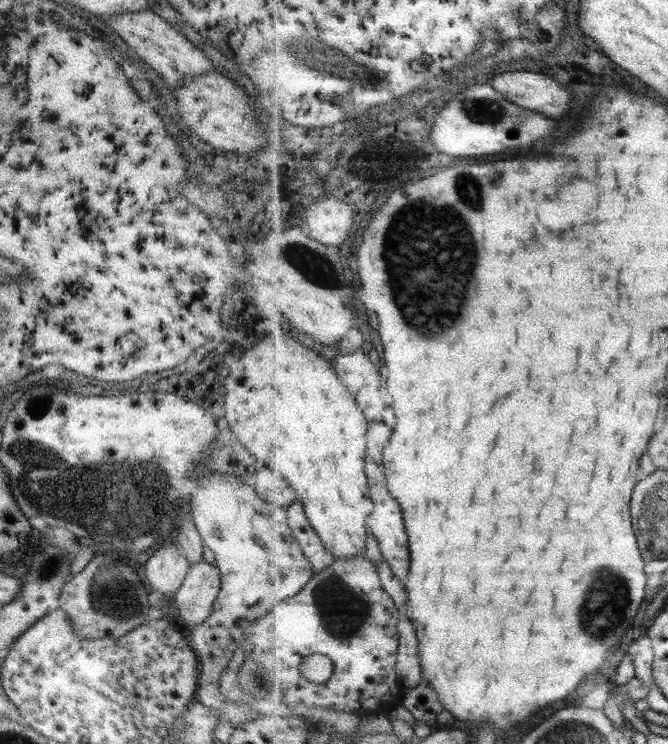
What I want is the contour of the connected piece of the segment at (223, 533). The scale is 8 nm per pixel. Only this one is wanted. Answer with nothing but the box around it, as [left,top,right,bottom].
[187,468,316,711]

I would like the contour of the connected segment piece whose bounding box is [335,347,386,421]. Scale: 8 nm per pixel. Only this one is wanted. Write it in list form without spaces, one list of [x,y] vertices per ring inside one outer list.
[[[364,347],[351,353],[341,352],[335,361],[340,378],[357,396],[368,420],[384,420],[386,402],[382,402],[382,374]]]

